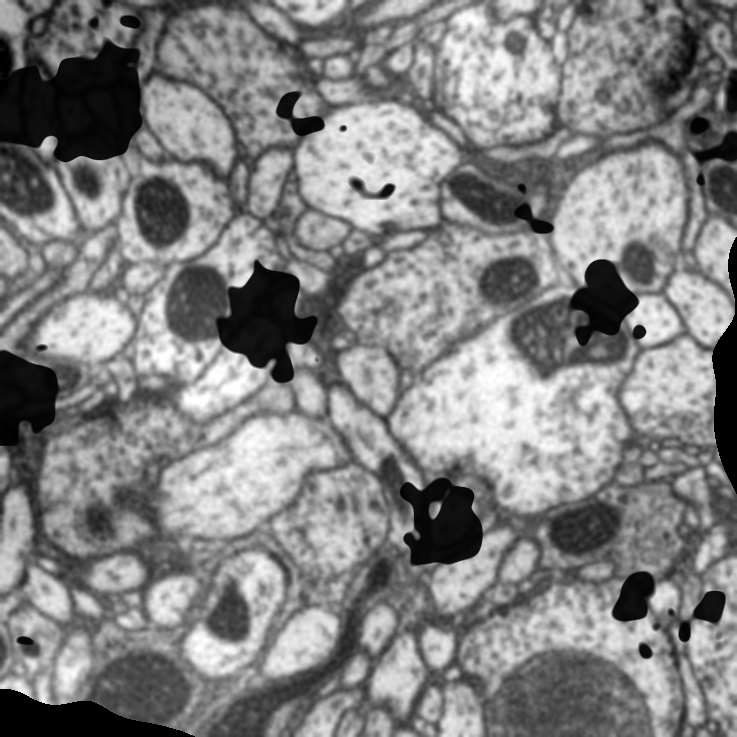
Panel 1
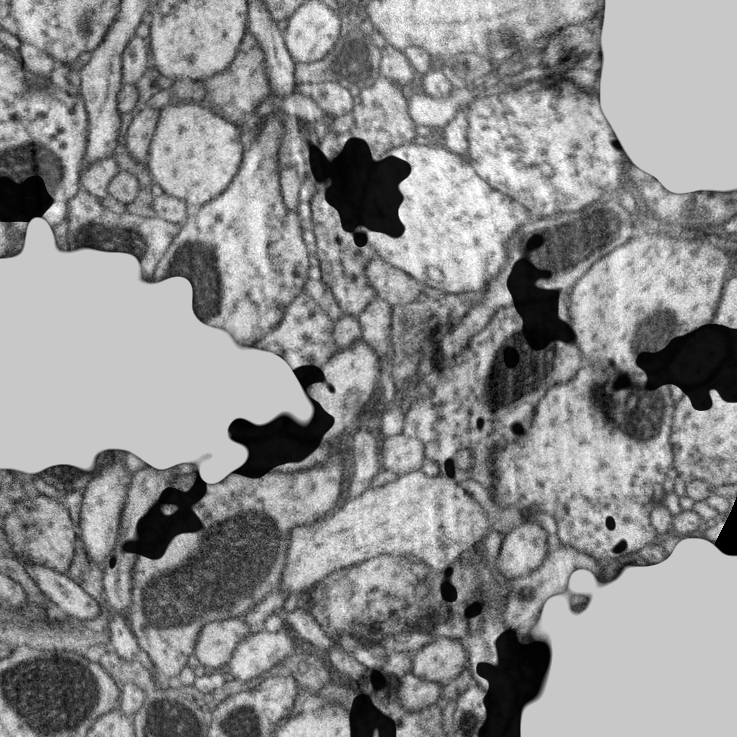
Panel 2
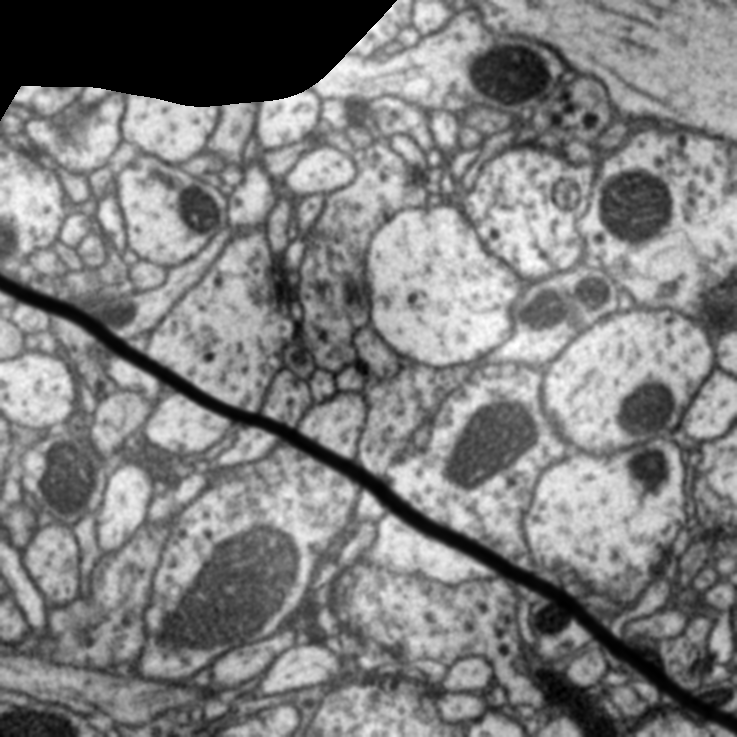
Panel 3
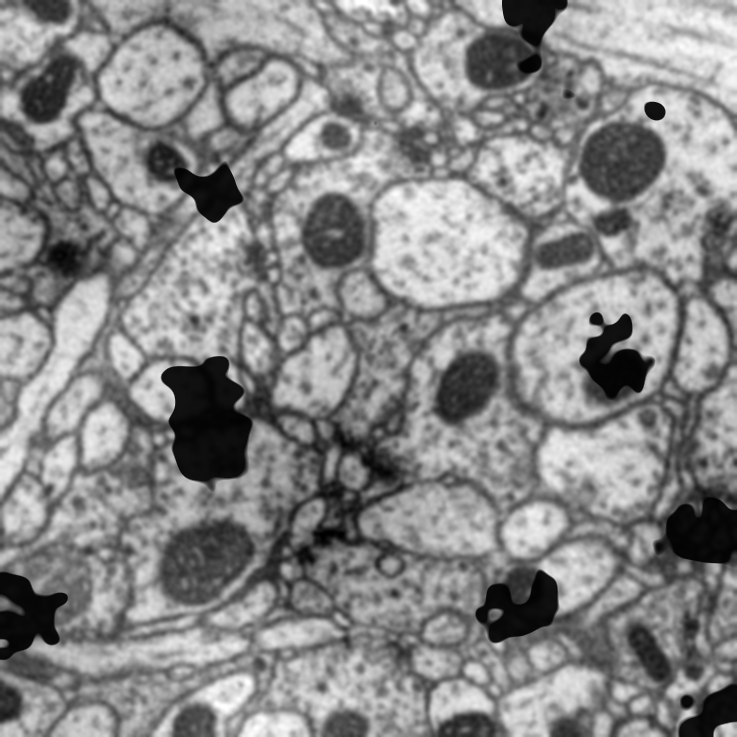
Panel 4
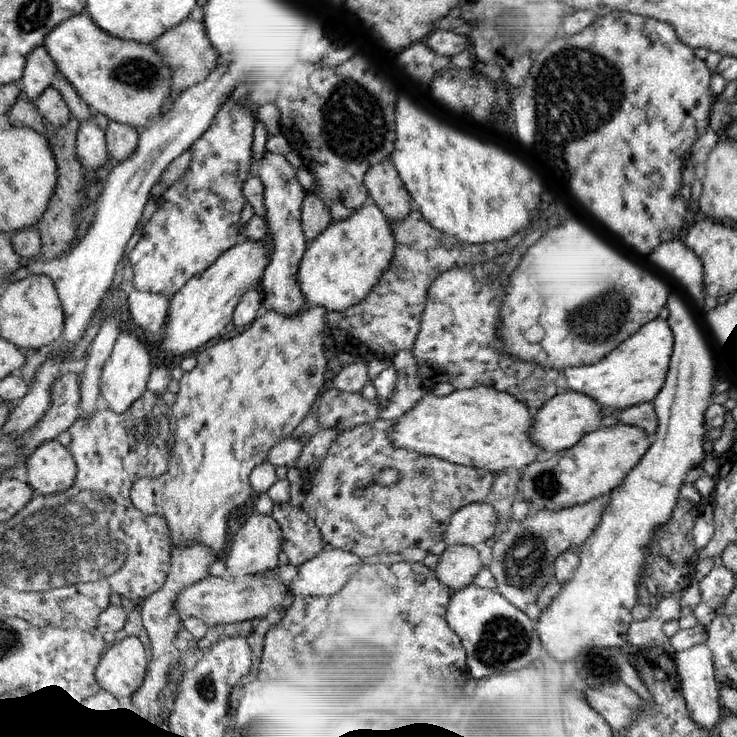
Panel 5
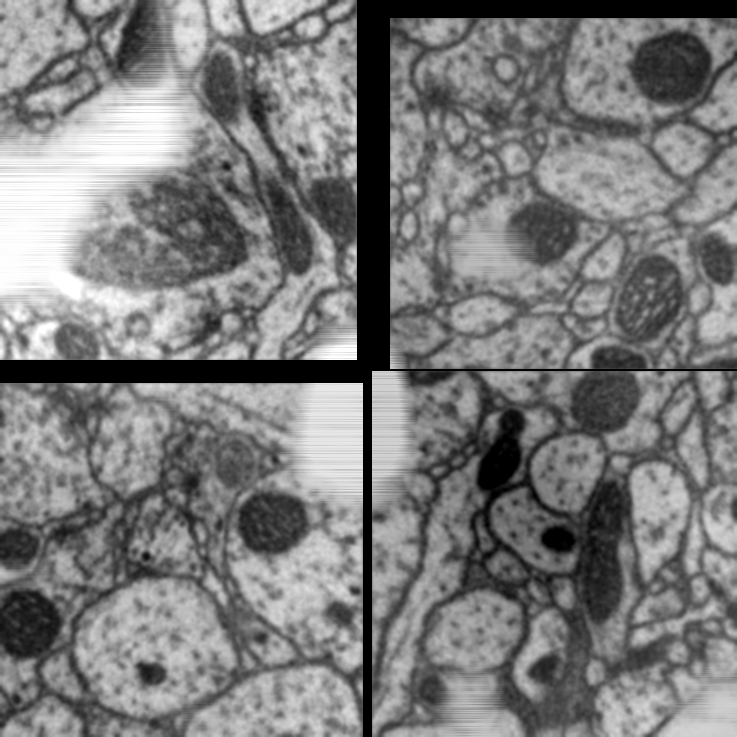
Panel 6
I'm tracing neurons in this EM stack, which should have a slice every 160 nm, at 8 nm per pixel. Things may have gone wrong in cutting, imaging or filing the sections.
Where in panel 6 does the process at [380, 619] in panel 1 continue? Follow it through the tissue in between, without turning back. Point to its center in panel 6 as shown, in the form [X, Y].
[603, 265]

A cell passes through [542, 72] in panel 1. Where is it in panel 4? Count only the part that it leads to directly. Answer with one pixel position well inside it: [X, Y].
[530, 174]

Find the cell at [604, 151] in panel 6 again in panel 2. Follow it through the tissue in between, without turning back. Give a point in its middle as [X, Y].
[408, 516]

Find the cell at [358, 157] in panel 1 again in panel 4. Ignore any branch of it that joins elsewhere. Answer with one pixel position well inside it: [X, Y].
[452, 248]

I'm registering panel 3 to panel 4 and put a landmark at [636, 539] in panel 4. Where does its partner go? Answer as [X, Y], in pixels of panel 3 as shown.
[650, 581]

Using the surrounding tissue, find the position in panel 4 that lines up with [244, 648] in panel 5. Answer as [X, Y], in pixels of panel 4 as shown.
[249, 690]

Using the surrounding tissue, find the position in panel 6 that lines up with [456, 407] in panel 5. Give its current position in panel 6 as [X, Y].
[552, 159]

